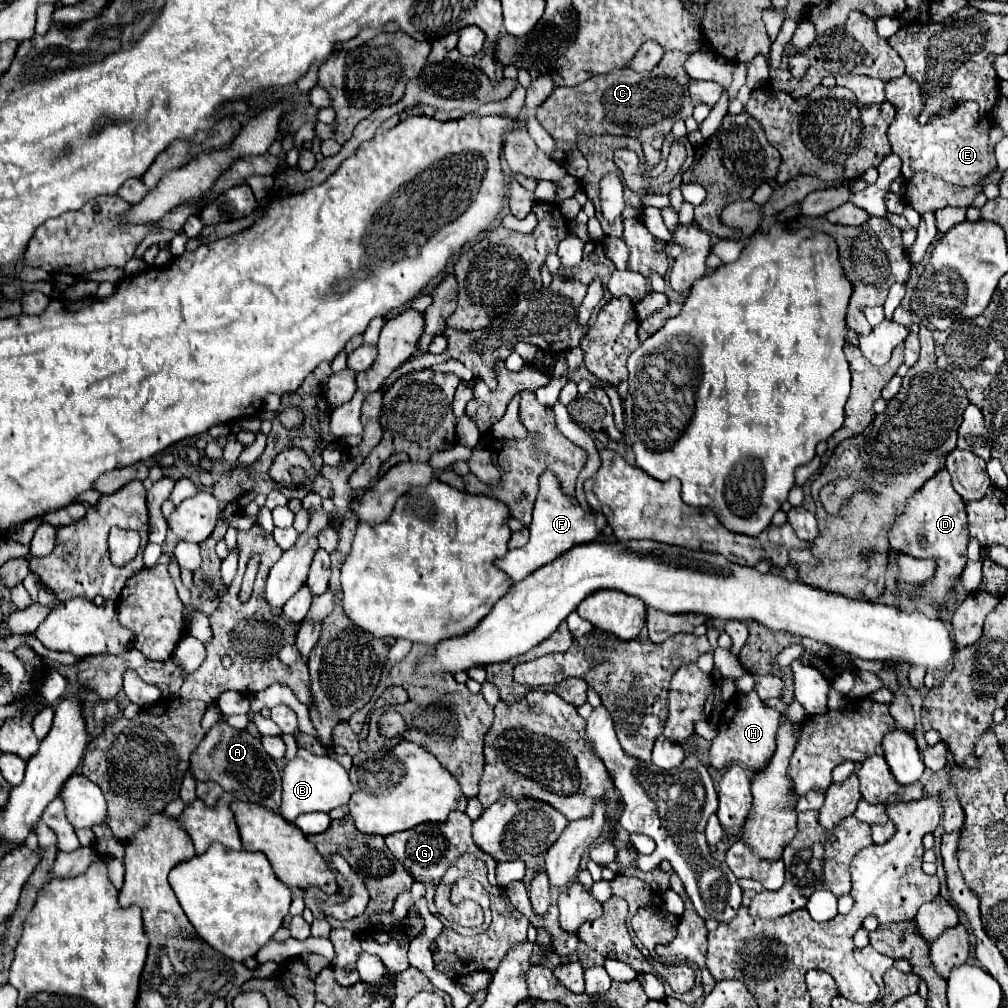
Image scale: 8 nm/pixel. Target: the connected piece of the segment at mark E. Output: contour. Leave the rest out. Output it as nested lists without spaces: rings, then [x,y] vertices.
[[[908,75],[886,83],[886,99],[896,107],[896,117],[888,127],[888,139],[892,151],[902,159],[904,179],[912,179],[918,171],[928,171],[942,177],[946,183],[970,187],[984,181],[984,177],[988,177],[986,173],[996,169],[994,151],[988,145],[990,121],[978,115],[978,103],[968,101],[966,105],[960,105],[946,115],[932,117],[926,125],[920,125],[916,117],[924,109],[924,103],[918,83]]]

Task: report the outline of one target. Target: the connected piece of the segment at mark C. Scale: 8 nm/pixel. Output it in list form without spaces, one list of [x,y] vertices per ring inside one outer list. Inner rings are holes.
[[[666,51],[662,61],[652,71],[636,73],[632,69],[622,69],[622,73],[598,75],[574,87],[556,87],[536,111],[542,127],[556,141],[556,161],[576,179],[584,177],[584,167],[574,167],[578,133],[588,137],[628,135],[636,137],[640,143],[650,143],[654,149],[660,149],[666,135],[672,131],[672,125],[692,117],[694,103],[688,95],[690,75],[684,69],[688,57],[690,53],[684,51]],[[558,149],[564,151],[566,157],[558,157]]]

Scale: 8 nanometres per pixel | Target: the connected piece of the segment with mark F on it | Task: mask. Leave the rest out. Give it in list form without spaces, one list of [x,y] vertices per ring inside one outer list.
[[[542,473],[540,477],[540,493],[534,505],[534,519],[530,523],[530,541],[522,549],[510,549],[504,559],[498,559],[494,565],[502,569],[514,583],[526,579],[530,573],[540,569],[542,565],[554,561],[568,549],[594,541],[606,525],[606,517],[602,513],[584,513],[582,507],[574,501],[570,501],[560,489],[558,479],[554,473]]]

